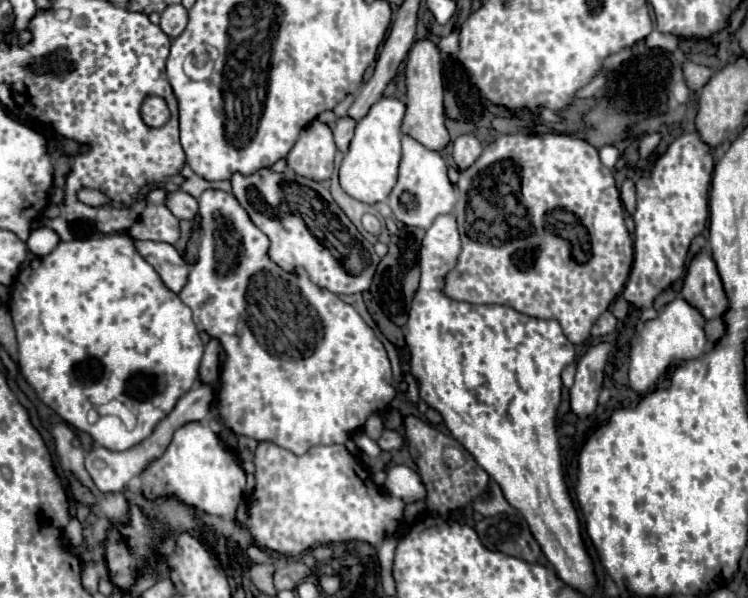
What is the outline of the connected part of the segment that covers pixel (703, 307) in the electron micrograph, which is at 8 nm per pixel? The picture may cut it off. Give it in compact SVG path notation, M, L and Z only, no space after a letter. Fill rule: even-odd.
M702 250L688 266L680 296L690 302L690 306L700 310L706 320L712 320L726 310L726 292L722 288L716 264L706 250Z

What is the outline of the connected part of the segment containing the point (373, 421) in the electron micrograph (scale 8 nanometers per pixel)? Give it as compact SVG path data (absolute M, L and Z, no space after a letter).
M372 414L372 416L368 418L368 422L366 422L366 428L364 428L364 432L368 434L368 438L372 438L372 440L378 440L378 438L380 438L380 434L382 434L382 430L384 430L384 426L382 426L382 420L380 420L380 416L378 416L378 414Z

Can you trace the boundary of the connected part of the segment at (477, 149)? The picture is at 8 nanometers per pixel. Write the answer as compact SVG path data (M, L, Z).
M464 134L454 140L452 156L454 156L458 170L466 170L468 166L472 166L480 154L482 154L482 142L476 136Z

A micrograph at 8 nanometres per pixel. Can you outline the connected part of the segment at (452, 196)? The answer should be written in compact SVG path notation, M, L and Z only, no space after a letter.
M402 136L402 162L398 182L388 196L388 204L396 216L406 226L428 228L438 214L450 214L456 204L456 190L448 180L448 168L442 156L434 150L424 148L410 136Z

